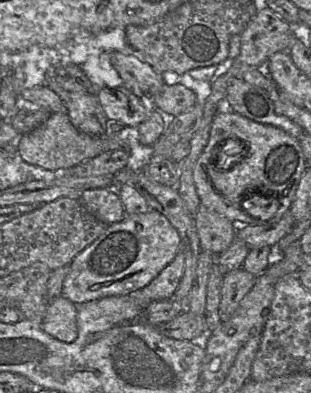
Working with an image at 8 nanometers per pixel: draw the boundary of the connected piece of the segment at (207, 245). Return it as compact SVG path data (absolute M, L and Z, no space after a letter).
M202 205L199 206L195 215L195 226L200 240L201 251L208 251L214 256L226 251L236 238L237 225Z

